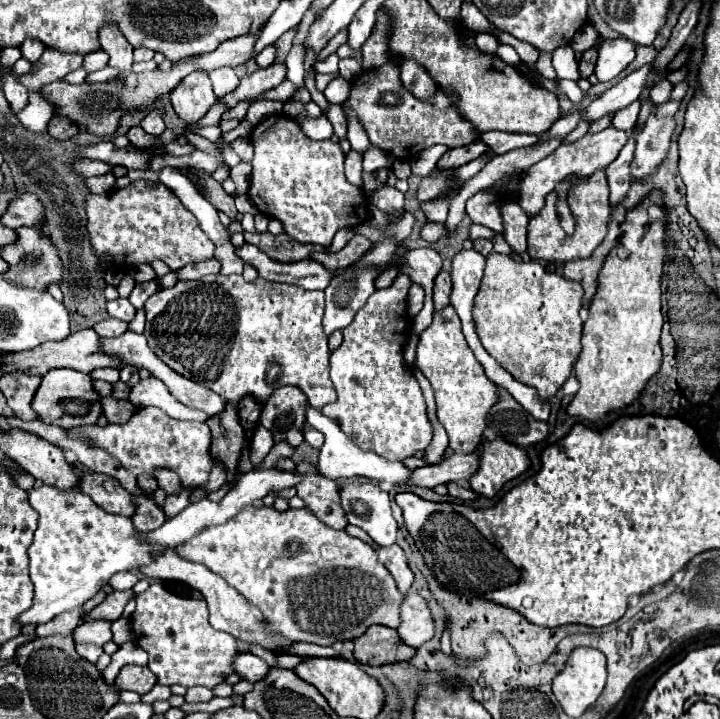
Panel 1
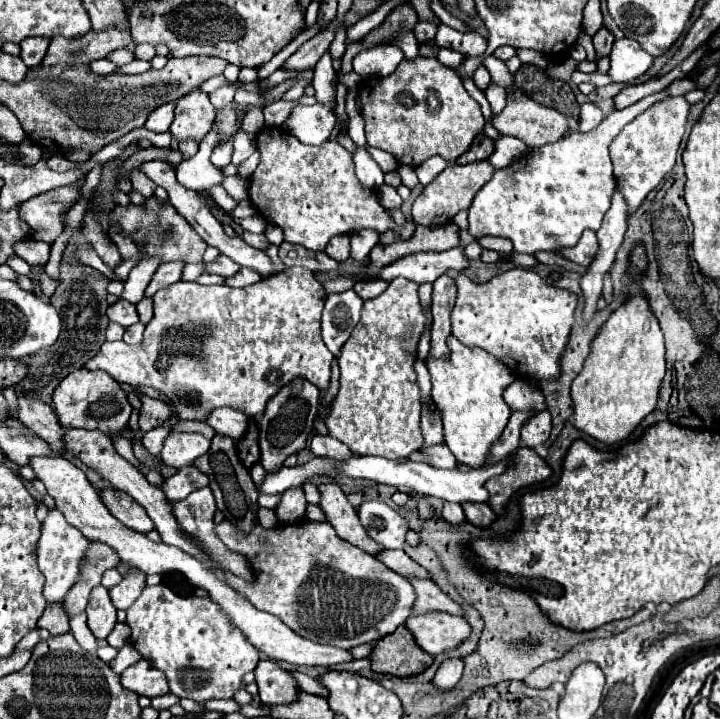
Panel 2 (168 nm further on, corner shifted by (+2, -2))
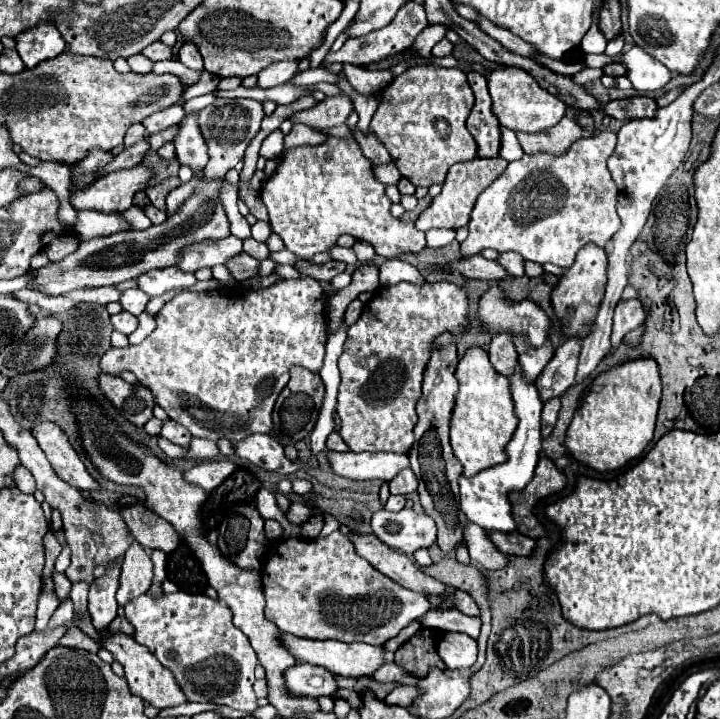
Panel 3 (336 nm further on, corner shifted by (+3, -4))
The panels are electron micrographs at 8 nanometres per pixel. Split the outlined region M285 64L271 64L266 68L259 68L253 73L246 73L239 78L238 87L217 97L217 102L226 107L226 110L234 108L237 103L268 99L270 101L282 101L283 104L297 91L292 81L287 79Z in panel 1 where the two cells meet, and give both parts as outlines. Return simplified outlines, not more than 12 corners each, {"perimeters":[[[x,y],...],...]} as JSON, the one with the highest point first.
{"perimeters":[[[285,64],[246,73],[238,87],[217,97],[228,110],[261,99],[287,78]],[[285,78],[274,89],[265,91],[262,99],[282,101],[283,104],[297,91],[292,81]]]}

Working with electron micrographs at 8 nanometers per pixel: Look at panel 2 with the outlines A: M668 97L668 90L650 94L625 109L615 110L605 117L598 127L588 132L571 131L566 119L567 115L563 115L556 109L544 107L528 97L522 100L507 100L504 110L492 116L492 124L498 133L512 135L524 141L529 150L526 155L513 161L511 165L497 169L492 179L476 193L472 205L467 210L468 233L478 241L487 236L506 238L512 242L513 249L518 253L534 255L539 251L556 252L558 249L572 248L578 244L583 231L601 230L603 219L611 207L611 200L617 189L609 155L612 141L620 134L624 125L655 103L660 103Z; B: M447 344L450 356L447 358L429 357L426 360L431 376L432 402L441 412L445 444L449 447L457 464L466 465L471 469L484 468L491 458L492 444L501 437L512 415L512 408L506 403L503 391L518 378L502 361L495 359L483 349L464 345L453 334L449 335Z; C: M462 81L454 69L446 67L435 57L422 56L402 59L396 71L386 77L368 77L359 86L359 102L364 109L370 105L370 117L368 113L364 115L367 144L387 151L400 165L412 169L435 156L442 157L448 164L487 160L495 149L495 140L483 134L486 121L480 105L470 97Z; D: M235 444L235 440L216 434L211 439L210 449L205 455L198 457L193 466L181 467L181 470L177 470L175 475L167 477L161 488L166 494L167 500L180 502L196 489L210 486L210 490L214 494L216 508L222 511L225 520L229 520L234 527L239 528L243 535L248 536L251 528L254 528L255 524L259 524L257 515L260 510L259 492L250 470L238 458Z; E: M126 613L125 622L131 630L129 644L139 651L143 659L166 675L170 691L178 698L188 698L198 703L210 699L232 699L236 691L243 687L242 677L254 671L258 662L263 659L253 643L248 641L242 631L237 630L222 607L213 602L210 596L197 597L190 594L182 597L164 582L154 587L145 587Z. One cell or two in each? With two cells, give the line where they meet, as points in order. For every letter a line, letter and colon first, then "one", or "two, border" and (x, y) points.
A: two, border (571, 131), (558, 140), (529, 149)
B: one
C: two, border (482, 132), (473, 140), (456, 162)
D: two, border (192, 466), (195, 466), (206, 476), (209, 485)
E: one

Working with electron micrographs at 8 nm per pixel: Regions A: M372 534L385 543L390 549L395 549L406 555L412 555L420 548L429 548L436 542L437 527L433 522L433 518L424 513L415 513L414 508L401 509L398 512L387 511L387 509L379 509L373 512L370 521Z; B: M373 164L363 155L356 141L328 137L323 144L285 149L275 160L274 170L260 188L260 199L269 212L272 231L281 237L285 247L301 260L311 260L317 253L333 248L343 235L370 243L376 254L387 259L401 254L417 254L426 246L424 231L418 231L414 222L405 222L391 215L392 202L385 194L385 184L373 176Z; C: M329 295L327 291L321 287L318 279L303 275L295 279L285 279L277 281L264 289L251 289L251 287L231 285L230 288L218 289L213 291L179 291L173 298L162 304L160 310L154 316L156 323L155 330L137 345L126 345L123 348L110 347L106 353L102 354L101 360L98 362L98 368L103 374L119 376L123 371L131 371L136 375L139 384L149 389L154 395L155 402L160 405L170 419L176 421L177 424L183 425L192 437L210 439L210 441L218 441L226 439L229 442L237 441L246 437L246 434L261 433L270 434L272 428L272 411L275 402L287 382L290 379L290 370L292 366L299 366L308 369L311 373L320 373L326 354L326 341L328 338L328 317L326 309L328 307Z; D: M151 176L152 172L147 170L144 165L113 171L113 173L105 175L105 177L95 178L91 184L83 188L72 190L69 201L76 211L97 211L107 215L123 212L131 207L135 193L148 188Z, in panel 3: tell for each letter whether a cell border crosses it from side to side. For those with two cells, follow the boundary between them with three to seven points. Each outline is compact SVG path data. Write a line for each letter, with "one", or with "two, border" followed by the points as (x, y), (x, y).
A: one
B: one
C: one
D: one

